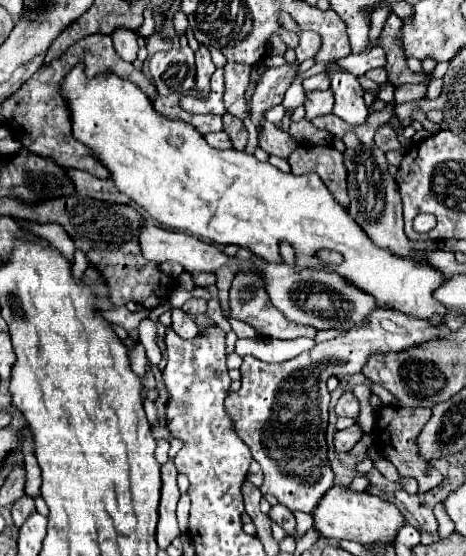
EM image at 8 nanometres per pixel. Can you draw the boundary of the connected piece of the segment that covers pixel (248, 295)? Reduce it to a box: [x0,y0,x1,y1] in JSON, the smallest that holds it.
[229,270,317,340]

